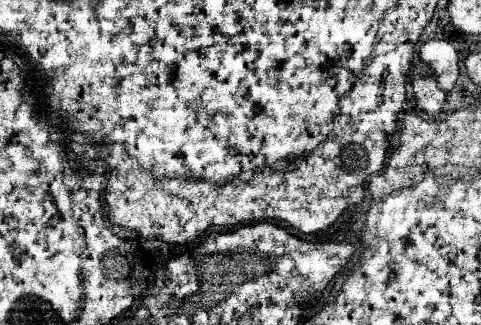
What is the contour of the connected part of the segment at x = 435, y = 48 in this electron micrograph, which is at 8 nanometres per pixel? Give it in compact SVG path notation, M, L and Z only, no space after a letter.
M428 41L420 47L420 59L432 69L438 87L450 93L458 79L458 53L446 41Z

